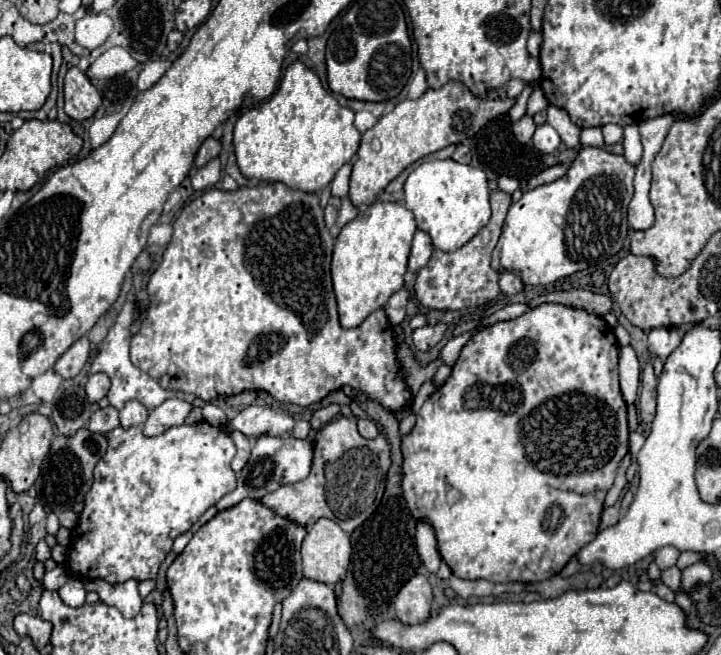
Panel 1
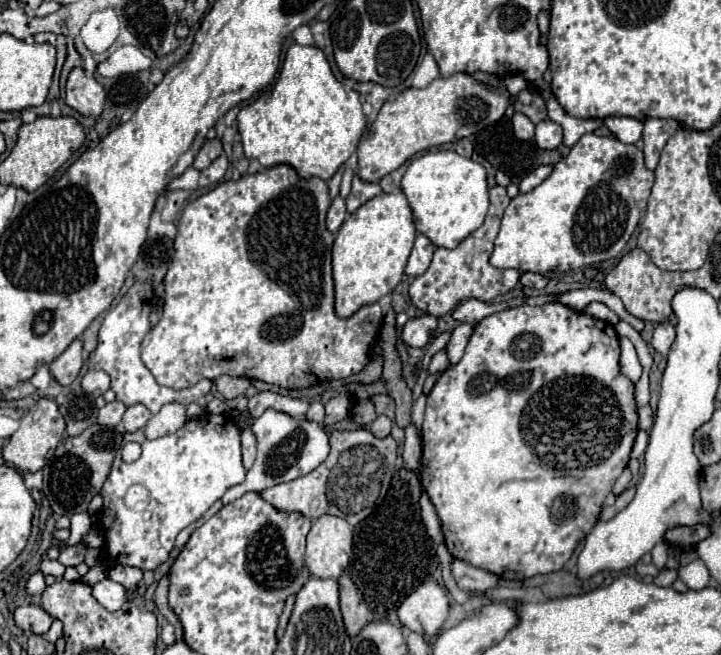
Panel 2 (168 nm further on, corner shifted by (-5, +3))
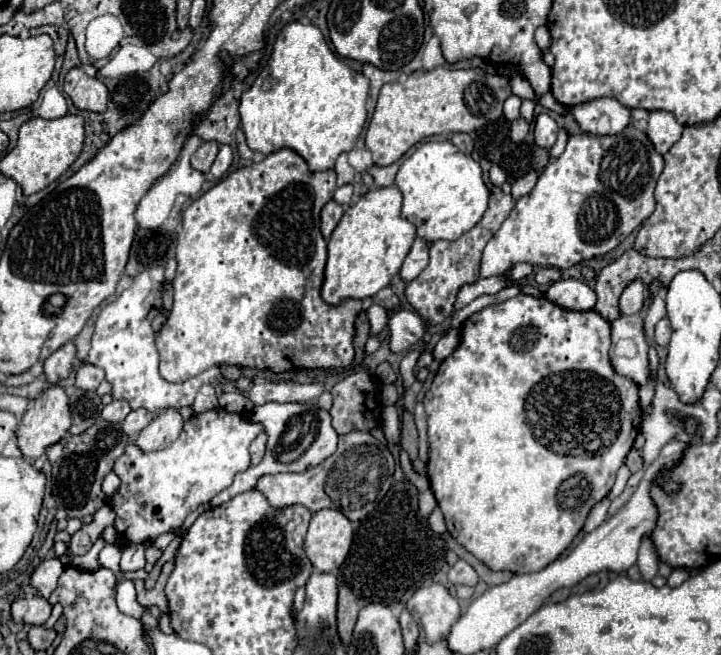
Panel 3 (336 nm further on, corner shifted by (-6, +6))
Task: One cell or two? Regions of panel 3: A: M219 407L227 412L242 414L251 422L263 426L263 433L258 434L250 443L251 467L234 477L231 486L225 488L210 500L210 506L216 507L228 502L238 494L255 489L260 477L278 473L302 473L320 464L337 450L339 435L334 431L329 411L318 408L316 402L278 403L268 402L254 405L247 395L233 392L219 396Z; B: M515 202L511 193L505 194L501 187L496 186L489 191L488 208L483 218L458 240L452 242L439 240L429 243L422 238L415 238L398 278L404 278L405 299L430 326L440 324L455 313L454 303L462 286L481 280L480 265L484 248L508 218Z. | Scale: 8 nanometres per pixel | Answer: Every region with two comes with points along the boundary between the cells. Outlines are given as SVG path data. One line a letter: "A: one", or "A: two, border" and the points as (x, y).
A: two, border (264, 432), (266, 437), (264, 453), (259, 462), (251, 465)
B: two, border (429, 243), (427, 264), (415, 277), (404, 284)

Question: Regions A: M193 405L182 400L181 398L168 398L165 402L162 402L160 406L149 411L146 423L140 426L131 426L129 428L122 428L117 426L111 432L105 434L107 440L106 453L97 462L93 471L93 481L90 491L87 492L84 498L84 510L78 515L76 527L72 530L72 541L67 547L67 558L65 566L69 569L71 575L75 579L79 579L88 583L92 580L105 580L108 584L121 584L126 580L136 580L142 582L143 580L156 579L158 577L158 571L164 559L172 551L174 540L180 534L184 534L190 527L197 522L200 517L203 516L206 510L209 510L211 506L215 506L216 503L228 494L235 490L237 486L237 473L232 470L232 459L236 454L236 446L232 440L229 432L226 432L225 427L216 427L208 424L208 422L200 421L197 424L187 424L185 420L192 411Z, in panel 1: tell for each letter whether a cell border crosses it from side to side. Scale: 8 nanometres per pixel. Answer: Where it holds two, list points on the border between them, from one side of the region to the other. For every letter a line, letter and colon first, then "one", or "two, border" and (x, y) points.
A: two, border (184, 423), (174, 425), (158, 435), (152, 436), (148, 436), (143, 432), (143, 425)

